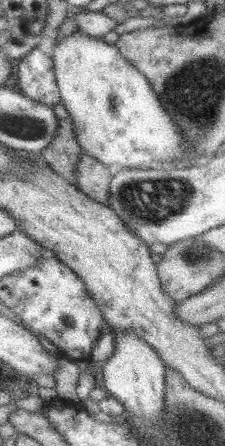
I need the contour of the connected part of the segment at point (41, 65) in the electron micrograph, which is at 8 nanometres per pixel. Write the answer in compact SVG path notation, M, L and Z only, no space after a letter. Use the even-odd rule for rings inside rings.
M36 47L18 62L18 90L38 102L52 106L63 104L61 90L57 83L55 60Z

